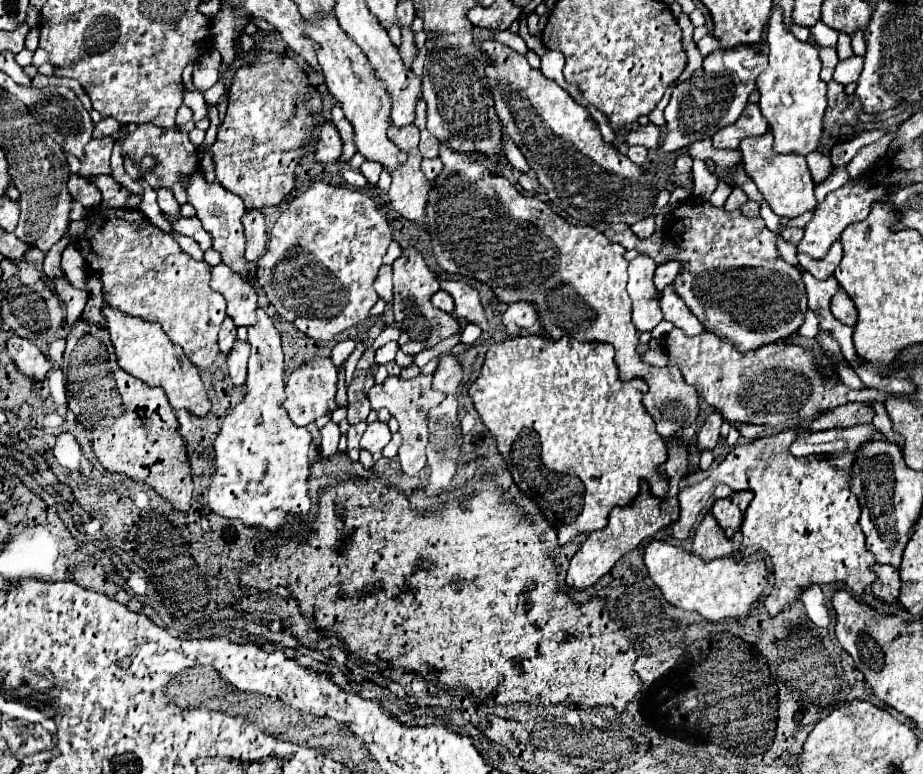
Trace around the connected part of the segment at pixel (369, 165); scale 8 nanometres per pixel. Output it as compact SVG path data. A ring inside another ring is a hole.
M366 160L366 162L360 166L360 172L366 176L368 184L372 184L372 186L378 182L380 170L382 170L382 164L380 164L380 162L372 162L372 160Z

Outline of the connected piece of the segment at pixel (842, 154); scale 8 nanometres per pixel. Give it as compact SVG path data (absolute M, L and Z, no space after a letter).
M870 130L870 132L862 132L862 134L856 134L852 140L846 140L846 142L840 142L838 146L834 146L834 150L830 152L830 160L836 168L848 164L858 152L860 148L876 142L878 138L882 138L882 134L886 134L886 130Z

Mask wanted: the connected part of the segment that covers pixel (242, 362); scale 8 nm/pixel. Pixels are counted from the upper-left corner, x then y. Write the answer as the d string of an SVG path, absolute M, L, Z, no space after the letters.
M234 340L232 350L226 356L226 364L228 364L228 372L230 378L236 386L246 382L246 362L250 356L250 344L244 340Z

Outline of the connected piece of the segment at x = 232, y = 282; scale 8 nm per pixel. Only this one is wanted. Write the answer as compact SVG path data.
M224 262L212 266L212 280L210 280L212 290L220 292L226 302L228 310L226 314L234 320L236 326L252 326L256 322L254 310L256 310L256 290L254 286L236 274L230 266Z

